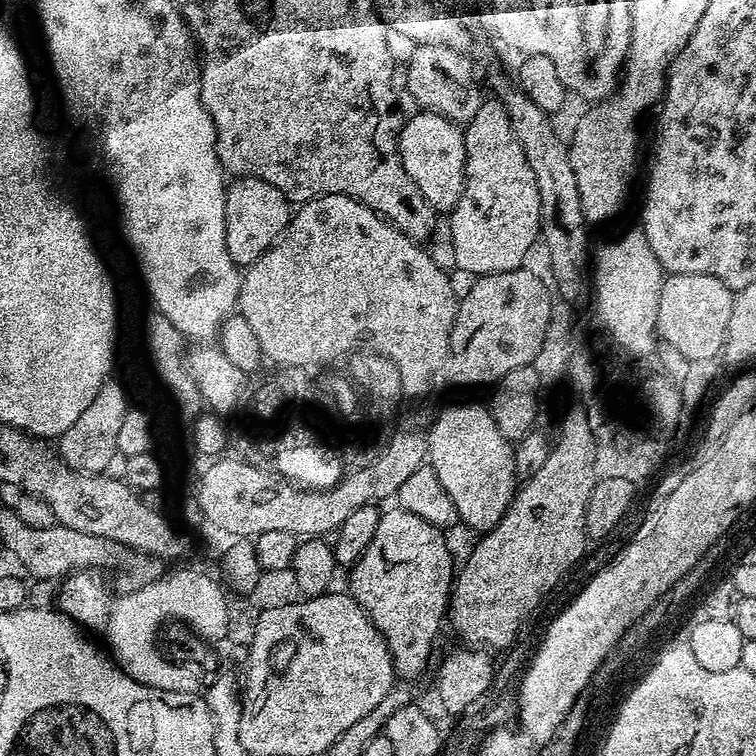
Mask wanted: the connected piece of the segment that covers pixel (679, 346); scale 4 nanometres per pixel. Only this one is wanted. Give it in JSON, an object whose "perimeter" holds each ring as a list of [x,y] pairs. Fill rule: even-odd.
{"perimeter":[[[710,274],[665,275],[654,292],[654,332],[657,332],[655,335],[674,346],[686,359],[715,361],[724,346],[733,295],[733,289],[718,282],[718,278],[710,278]]]}

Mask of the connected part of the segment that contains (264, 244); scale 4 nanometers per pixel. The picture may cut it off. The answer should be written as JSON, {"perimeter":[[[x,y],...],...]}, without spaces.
{"perimeter":[[[252,177],[236,178],[227,185],[224,194],[226,206],[226,250],[237,266],[252,264],[266,250],[271,248],[288,227],[290,219],[290,201],[284,197],[282,190],[274,190],[261,180]]]}

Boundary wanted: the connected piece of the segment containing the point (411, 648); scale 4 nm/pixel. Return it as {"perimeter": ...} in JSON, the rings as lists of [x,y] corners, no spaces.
{"perimeter":[[[395,506],[396,508],[384,508],[380,513],[380,521],[378,528],[374,530],[374,536],[370,538],[370,544],[366,546],[366,550],[360,555],[355,564],[351,565],[352,572],[352,588],[350,587],[350,595],[364,607],[368,617],[374,622],[374,626],[382,634],[382,638],[386,638],[388,649],[392,655],[392,665],[396,667],[396,675],[402,681],[416,680],[428,668],[428,659],[432,656],[432,647],[436,644],[436,635],[440,632],[440,619],[445,619],[446,613],[450,608],[450,597],[452,595],[452,586],[454,583],[454,567],[452,568],[452,552],[448,549],[448,540],[443,531],[437,528],[435,524],[431,524],[426,518],[414,513],[409,508],[403,506]]]}

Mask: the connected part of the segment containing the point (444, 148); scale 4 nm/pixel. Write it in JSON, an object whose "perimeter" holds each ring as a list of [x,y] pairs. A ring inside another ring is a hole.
{"perimeter":[[[423,110],[401,123],[396,138],[400,165],[410,174],[410,182],[418,186],[422,198],[438,214],[451,213],[464,186],[464,133],[451,121]]]}

